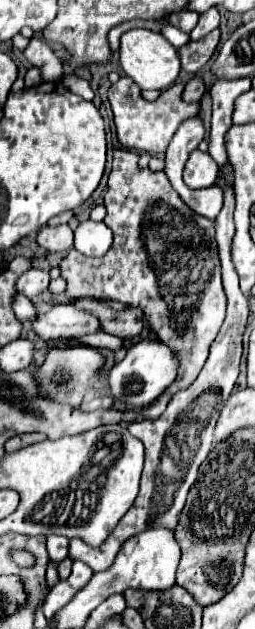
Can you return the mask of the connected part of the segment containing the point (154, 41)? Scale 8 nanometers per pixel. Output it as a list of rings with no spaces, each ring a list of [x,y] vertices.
[[[145,28],[127,30],[121,36],[119,62],[121,62],[123,72],[129,78],[133,78],[133,82],[139,84],[141,90],[165,90],[175,82],[175,78],[177,78],[177,74],[181,70],[177,48],[173,48],[159,32],[145,30]]]

